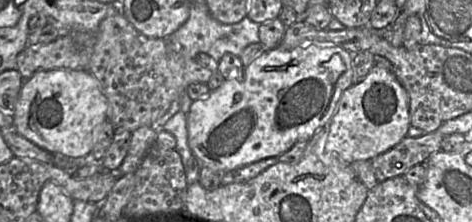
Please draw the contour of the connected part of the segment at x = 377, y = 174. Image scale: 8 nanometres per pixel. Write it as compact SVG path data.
M435 132L421 137L405 137L392 149L368 160L350 164L355 176L368 190L379 183L402 176L415 165L425 162L430 155L441 150L443 138Z

